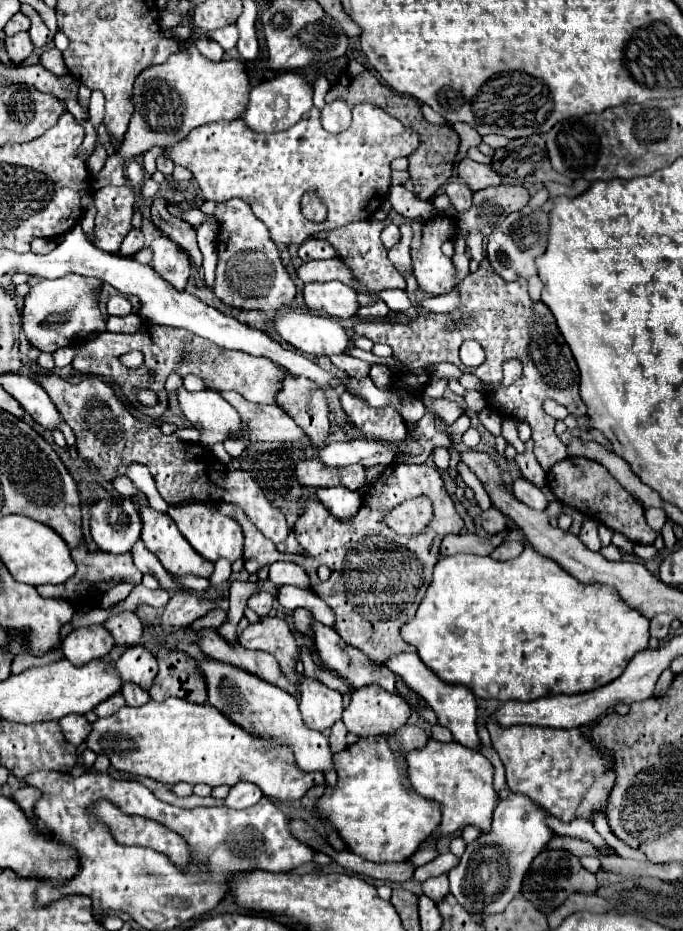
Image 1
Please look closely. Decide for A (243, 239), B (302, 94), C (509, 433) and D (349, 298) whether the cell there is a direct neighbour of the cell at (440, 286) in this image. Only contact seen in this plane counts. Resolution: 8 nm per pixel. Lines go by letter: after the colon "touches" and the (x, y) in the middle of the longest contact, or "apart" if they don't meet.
A: apart
B: apart
C: apart
D: apart

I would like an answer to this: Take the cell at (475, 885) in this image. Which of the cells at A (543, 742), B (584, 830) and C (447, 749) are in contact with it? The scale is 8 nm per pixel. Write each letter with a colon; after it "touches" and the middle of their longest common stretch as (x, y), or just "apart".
A: touches (532, 800)
B: touches (548, 824)
C: touches (492, 817)

